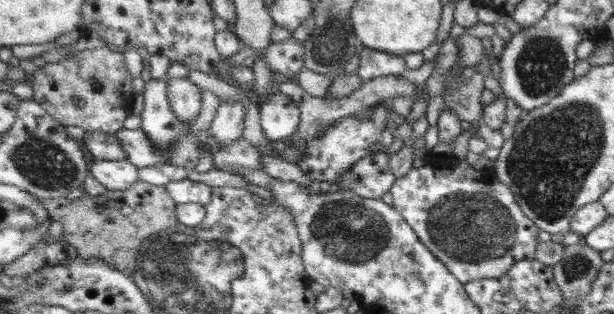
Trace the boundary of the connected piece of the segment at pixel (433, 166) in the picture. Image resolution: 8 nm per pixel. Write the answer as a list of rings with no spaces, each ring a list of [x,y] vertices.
[[[450,154],[445,155],[432,155],[425,159],[426,162],[422,167],[418,169],[412,169],[403,179],[399,179],[391,188],[390,193],[393,198],[392,206],[398,209],[415,230],[418,233],[421,241],[428,247],[428,249],[451,271],[455,274],[459,281],[464,284],[470,281],[475,281],[478,279],[496,278],[507,274],[513,265],[519,263],[519,261],[525,260],[535,260],[535,253],[537,252],[537,245],[539,243],[537,238],[538,226],[535,225],[534,221],[531,221],[530,217],[522,210],[519,206],[518,199],[515,198],[514,191],[510,189],[509,186],[505,186],[502,182],[497,181],[495,173],[491,168],[480,169],[475,171],[465,160],[460,161]]]

